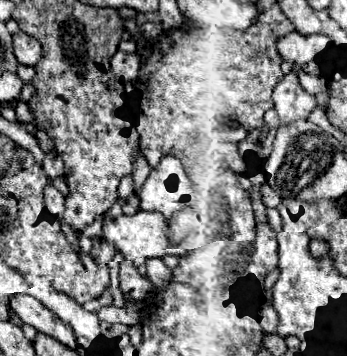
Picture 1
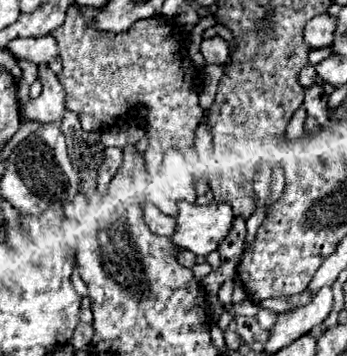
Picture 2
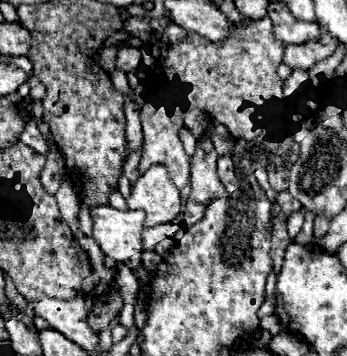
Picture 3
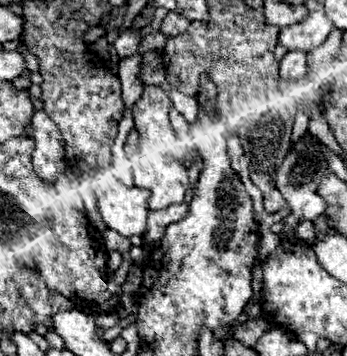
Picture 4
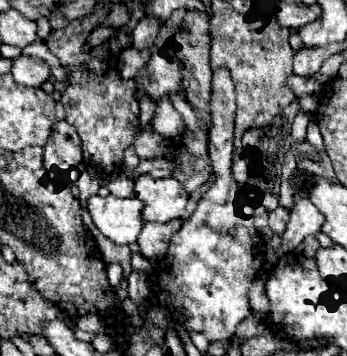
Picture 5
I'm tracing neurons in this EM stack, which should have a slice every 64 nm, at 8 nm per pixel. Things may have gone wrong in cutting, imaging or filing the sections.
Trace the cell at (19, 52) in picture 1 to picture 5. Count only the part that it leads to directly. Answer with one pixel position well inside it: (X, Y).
(15, 30)

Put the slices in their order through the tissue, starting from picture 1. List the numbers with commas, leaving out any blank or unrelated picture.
1, 2, 3, 4, 5

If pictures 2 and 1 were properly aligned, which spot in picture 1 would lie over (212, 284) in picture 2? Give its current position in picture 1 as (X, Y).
(137, 289)

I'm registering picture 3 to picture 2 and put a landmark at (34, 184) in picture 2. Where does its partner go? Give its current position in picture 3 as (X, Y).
(330, 177)

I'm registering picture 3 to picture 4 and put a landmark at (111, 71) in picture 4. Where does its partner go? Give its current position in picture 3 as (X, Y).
(116, 84)

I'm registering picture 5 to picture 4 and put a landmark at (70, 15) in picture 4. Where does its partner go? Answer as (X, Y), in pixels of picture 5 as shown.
(89, 14)

